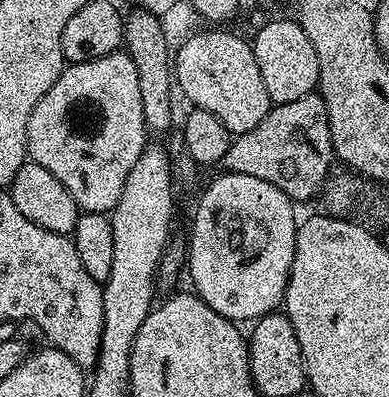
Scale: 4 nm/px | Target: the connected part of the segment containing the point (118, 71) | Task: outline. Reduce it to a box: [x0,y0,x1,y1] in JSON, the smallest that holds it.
[26,51,148,215]

